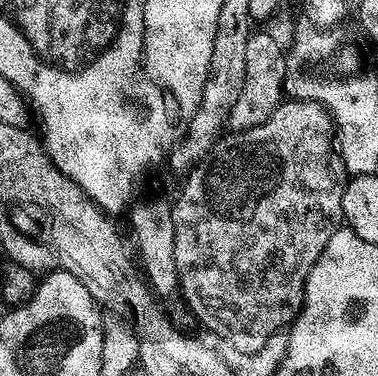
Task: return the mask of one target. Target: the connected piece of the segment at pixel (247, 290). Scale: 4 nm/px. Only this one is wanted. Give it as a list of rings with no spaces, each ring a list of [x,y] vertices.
[[[306,97],[298,107],[282,105],[271,113],[263,125],[255,125],[255,129],[235,131],[222,134],[209,154],[188,172],[185,184],[181,187],[177,199],[172,200],[173,228],[175,229],[175,269],[179,284],[179,295],[185,298],[185,303],[197,314],[197,319],[213,335],[222,339],[222,344],[241,353],[255,353],[261,349],[268,339],[277,332],[284,332],[296,319],[305,300],[305,282],[311,269],[319,261],[327,241],[336,233],[343,223],[343,189],[347,182],[345,163],[335,142],[335,122],[333,116],[324,105]]]

